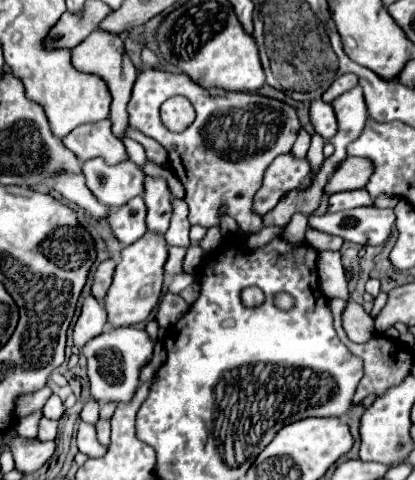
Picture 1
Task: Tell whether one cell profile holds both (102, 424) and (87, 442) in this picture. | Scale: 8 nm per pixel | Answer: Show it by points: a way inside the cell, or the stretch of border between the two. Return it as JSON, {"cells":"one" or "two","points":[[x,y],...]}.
{"cells":"two","points":[[95,425],[98,440],[107,447]]}

